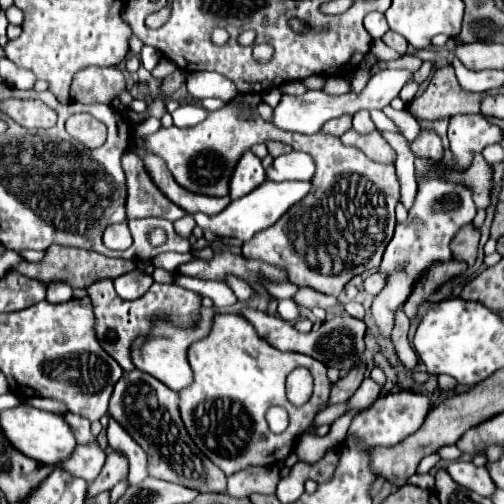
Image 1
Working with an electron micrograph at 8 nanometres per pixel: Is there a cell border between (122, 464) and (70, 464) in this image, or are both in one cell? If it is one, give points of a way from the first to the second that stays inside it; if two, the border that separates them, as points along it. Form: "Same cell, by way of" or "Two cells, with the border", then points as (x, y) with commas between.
Two cells, with the border (90, 484), (93, 481), (95, 481), (95, 479), (101, 474), (101, 471), (104, 467), (104, 462), (106, 461), (106, 455)

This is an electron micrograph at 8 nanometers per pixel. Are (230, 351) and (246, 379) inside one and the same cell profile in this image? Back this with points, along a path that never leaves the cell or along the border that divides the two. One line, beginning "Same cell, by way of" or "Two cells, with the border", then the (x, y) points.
Same cell, by way of (232, 365)

